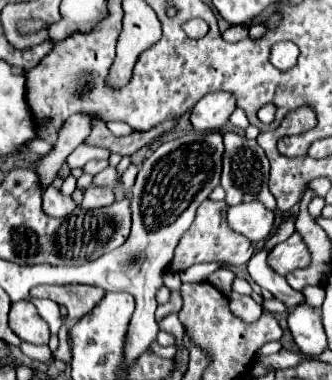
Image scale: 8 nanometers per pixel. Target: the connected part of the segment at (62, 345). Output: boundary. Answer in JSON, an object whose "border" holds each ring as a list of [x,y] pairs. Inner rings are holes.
{"border":[[[67,327],[67,331],[61,331],[59,346],[57,348],[57,351],[55,351],[52,354],[52,357],[56,360],[61,360],[67,364],[70,364],[72,360],[72,352],[69,348],[67,339],[68,339],[68,327]]]}

